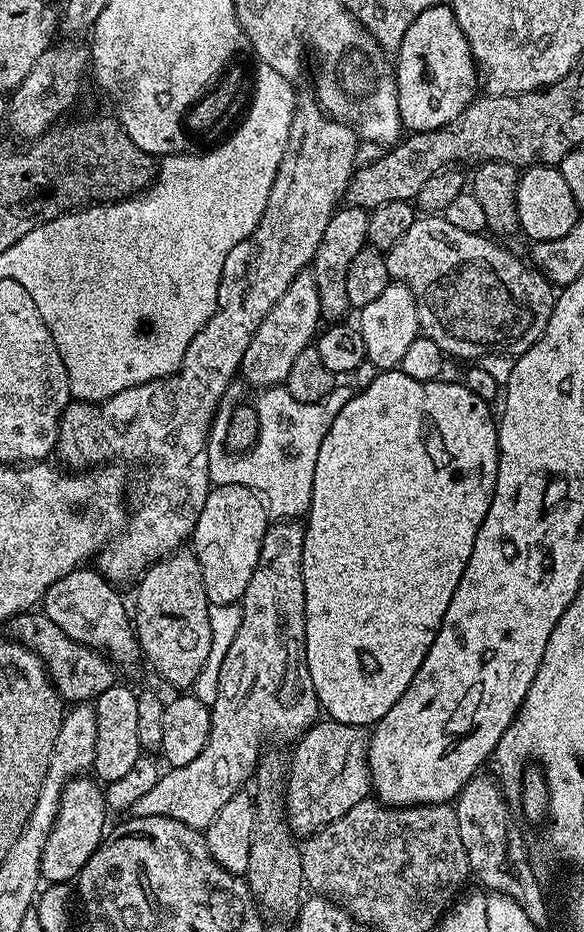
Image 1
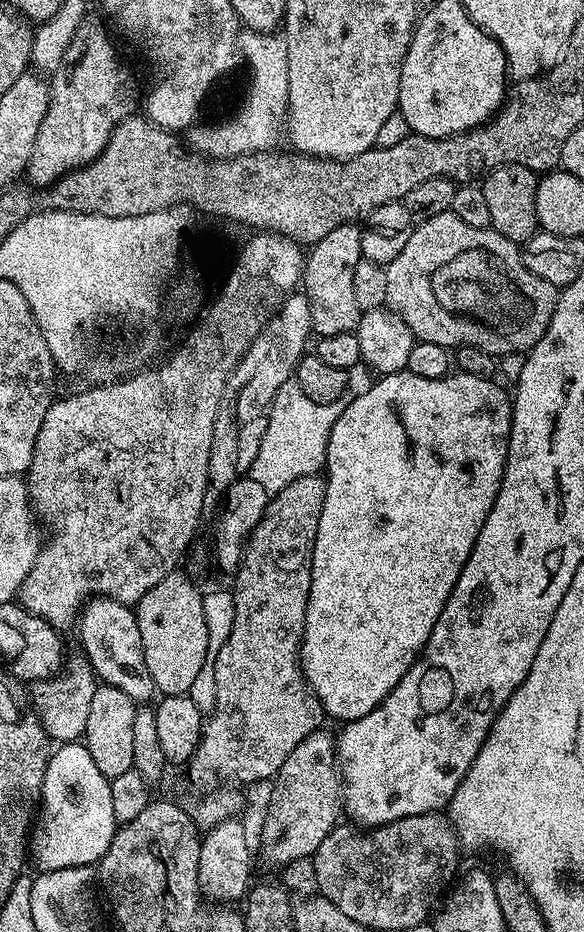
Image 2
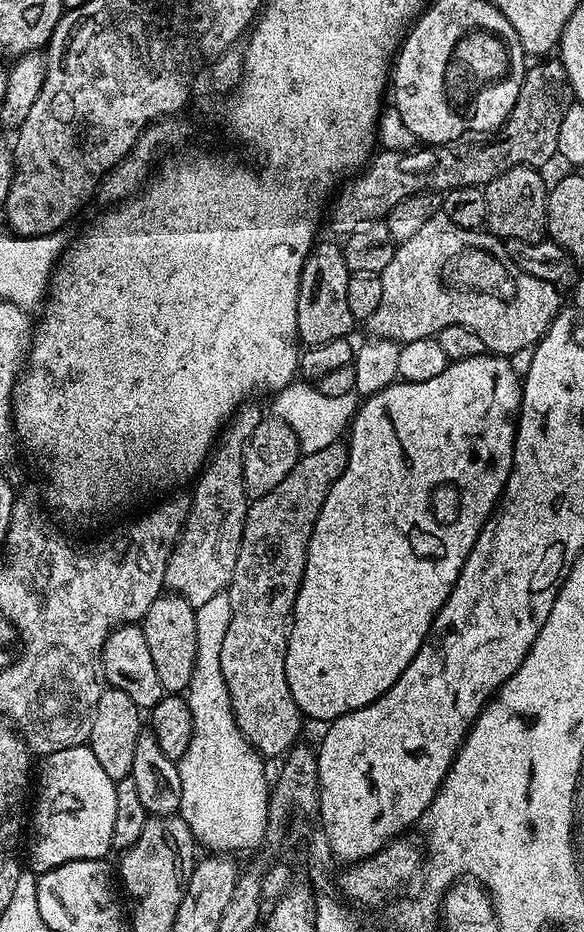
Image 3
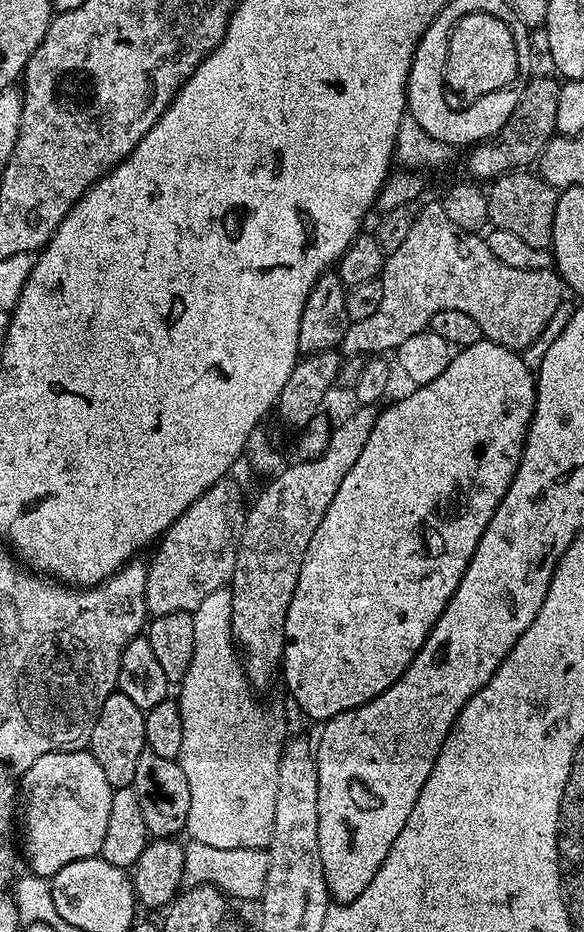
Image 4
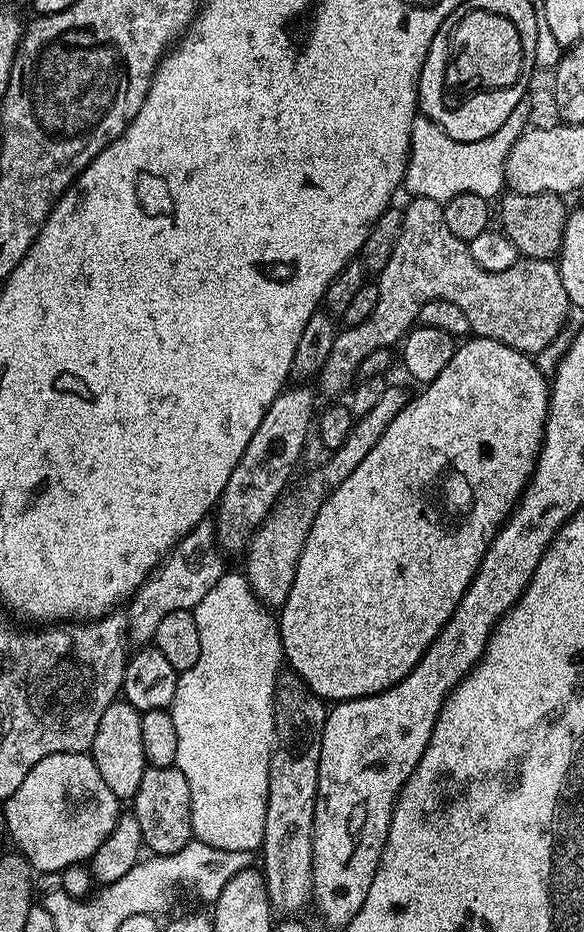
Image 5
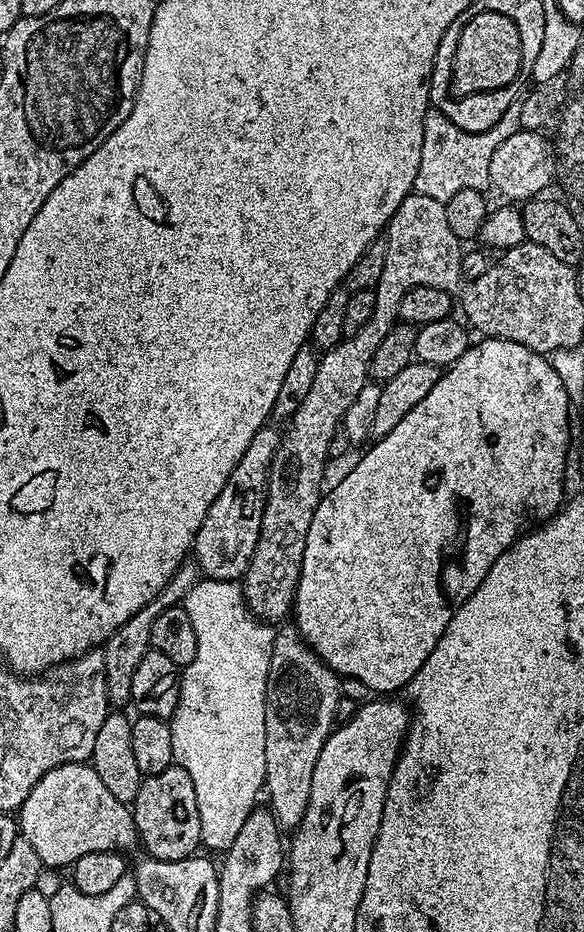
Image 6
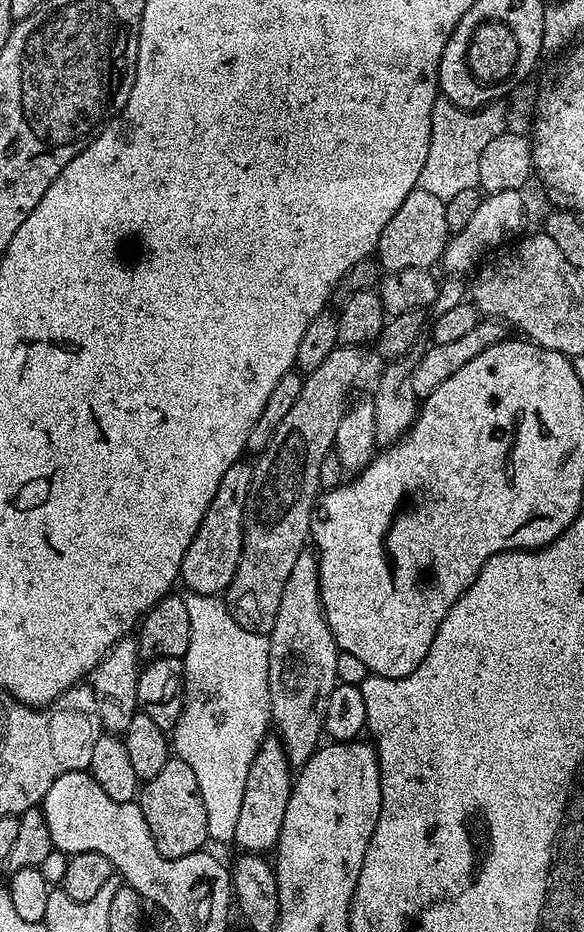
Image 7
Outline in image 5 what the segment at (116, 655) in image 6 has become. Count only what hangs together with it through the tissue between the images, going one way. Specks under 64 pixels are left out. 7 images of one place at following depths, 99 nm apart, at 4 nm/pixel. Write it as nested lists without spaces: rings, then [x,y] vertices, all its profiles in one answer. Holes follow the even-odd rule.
[[[205,518],[201,524],[194,526],[190,534],[186,534],[167,556],[161,560],[154,571],[148,575],[144,585],[130,597],[126,604],[128,617],[127,639],[144,646],[155,641],[158,622],[166,618],[166,614],[186,612],[198,606],[202,598],[222,578],[226,571],[225,553],[220,551],[220,544],[216,540],[216,525],[211,519]]]

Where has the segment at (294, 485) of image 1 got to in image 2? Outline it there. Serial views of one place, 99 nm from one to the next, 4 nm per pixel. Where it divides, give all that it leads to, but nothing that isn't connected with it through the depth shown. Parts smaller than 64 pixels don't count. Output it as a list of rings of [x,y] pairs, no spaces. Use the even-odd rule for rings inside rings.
[[[290,378],[278,390],[268,412],[268,429],[262,438],[258,458],[250,469],[250,477],[260,482],[269,494],[275,494],[303,476],[313,476],[325,467],[328,459],[328,439],[344,409],[344,400],[319,404]]]

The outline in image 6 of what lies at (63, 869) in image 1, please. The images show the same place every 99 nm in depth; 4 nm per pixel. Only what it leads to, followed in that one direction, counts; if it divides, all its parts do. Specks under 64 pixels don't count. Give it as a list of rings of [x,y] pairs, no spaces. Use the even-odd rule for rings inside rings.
[[[91,763],[63,764],[54,770],[50,770],[30,790],[26,802],[18,809],[18,832],[26,842],[30,842],[38,858],[44,866],[52,870],[63,869],[71,866],[82,854],[90,854],[98,850],[115,852],[117,850],[128,850],[133,843],[137,843],[136,824],[132,821],[132,809],[129,805],[118,802],[110,790],[102,783],[102,778],[92,768]]]

